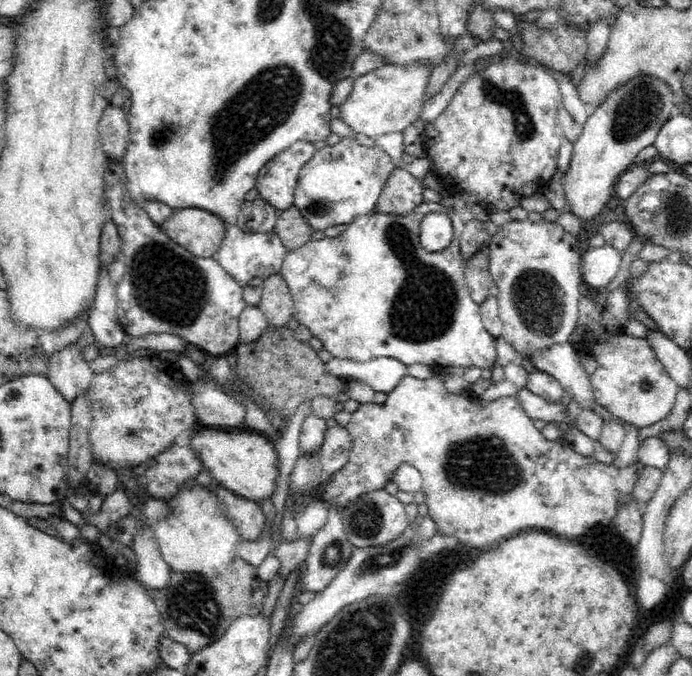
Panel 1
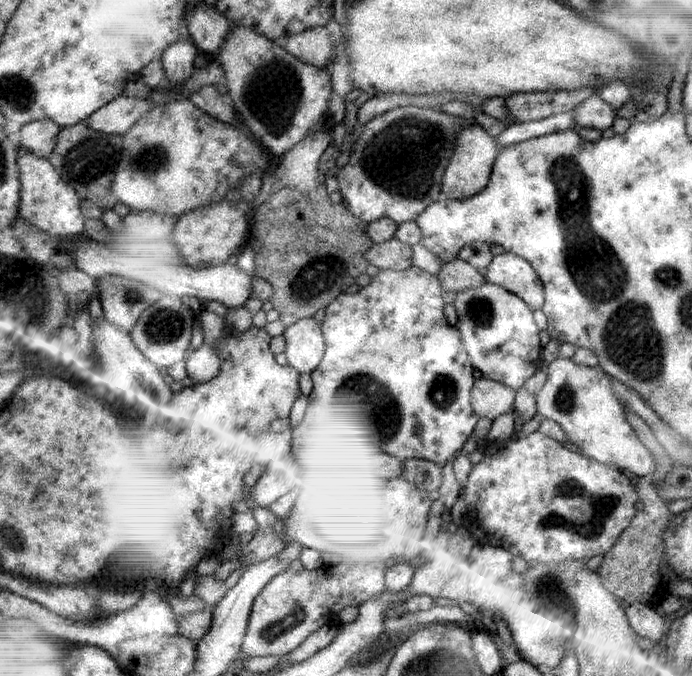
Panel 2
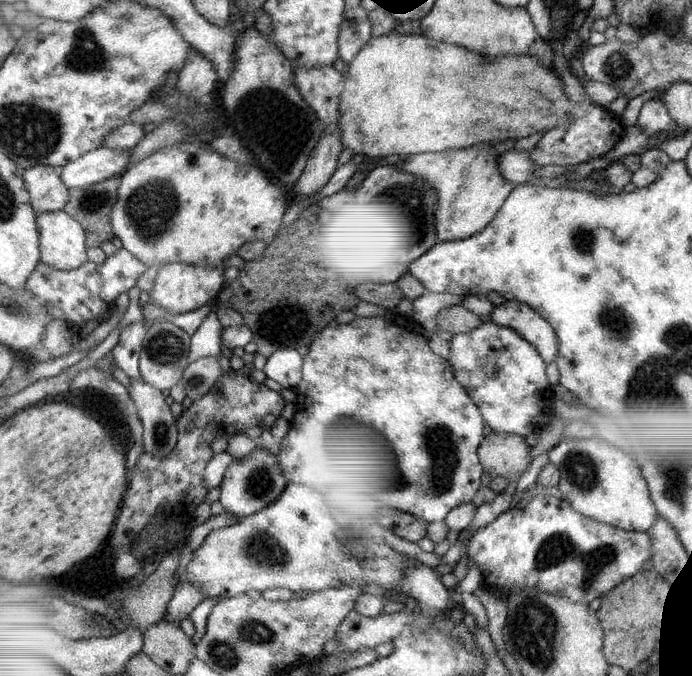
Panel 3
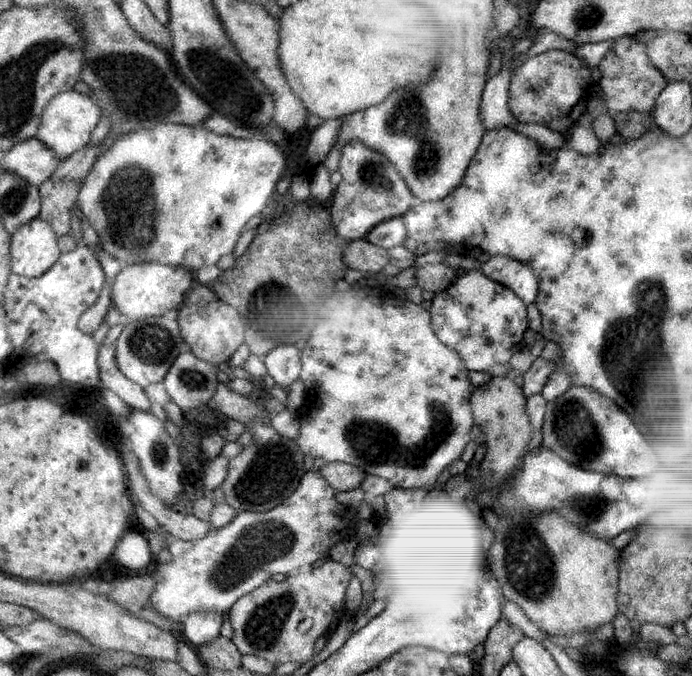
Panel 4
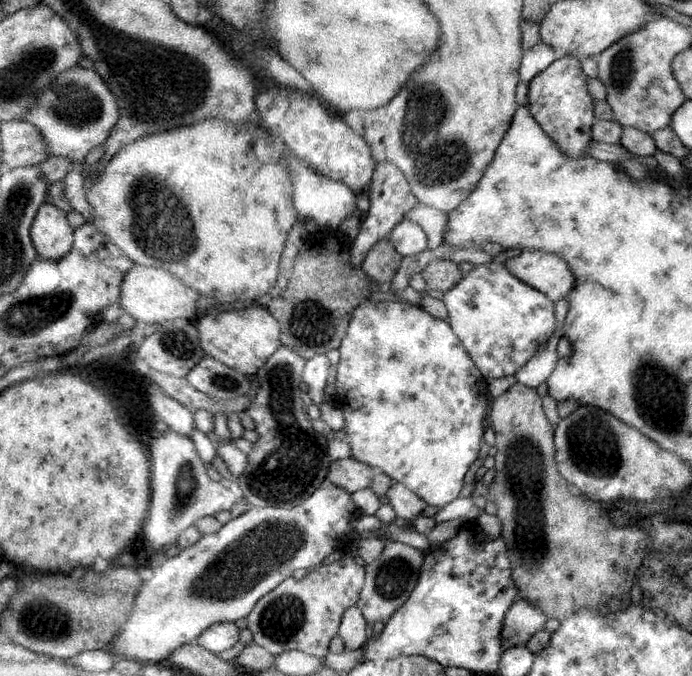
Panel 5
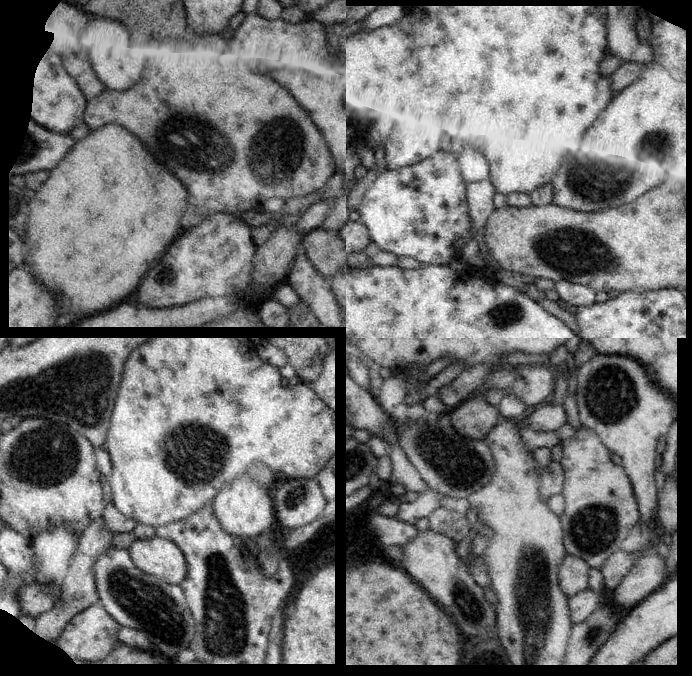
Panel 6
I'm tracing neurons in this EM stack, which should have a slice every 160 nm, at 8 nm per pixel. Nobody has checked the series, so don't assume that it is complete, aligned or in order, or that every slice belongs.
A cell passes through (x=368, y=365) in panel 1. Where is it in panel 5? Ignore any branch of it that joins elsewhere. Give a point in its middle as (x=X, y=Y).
(x=316, y=375)

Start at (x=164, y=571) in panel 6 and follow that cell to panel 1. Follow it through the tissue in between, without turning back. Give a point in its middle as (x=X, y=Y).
(x=231, y=661)

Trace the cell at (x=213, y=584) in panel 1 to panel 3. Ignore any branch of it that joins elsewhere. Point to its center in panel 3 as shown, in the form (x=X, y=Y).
(x=93, y=209)

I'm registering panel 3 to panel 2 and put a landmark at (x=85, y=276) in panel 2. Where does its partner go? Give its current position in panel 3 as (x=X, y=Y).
(x=98, y=306)

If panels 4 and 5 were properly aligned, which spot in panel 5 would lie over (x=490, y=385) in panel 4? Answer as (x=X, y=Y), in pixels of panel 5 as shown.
(x=510, y=392)

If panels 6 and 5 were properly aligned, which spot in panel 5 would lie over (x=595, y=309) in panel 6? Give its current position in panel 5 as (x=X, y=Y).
(x=479, y=512)

